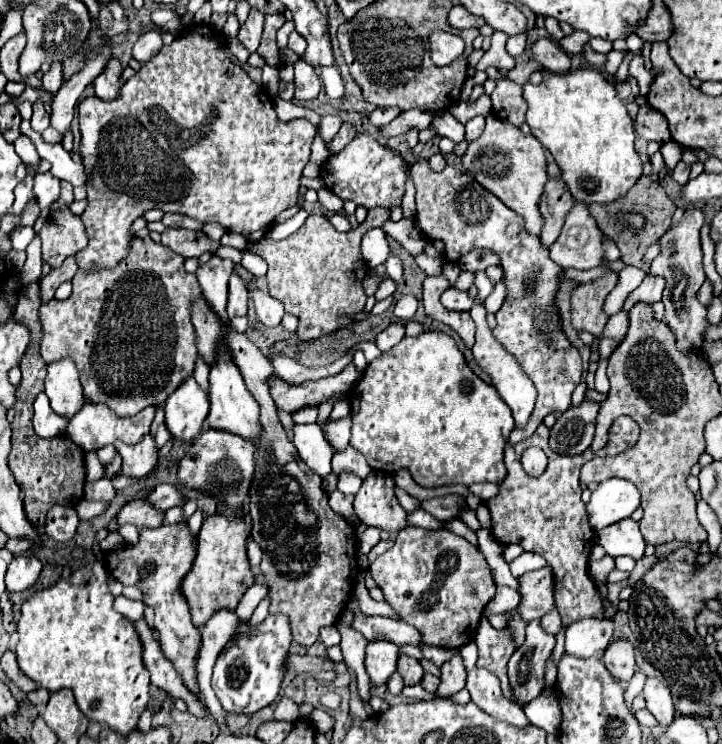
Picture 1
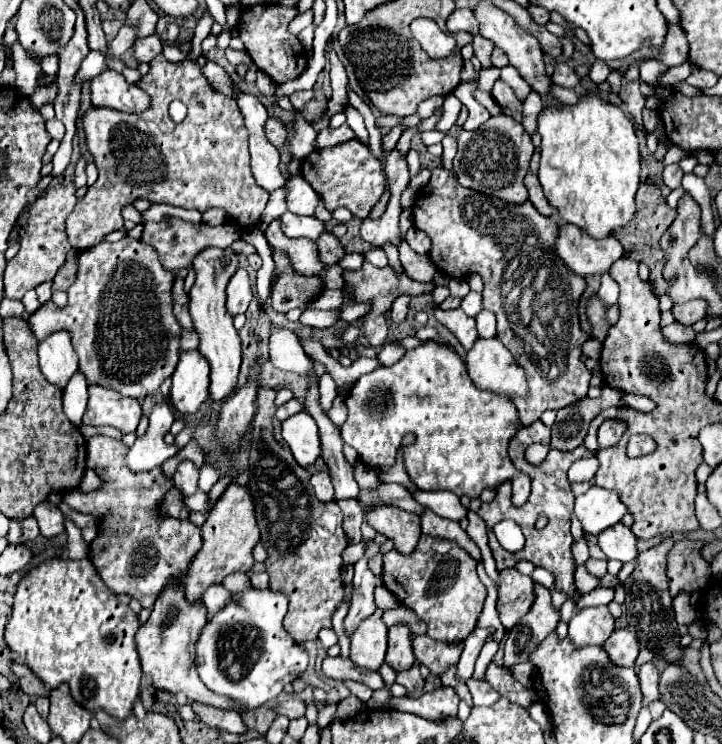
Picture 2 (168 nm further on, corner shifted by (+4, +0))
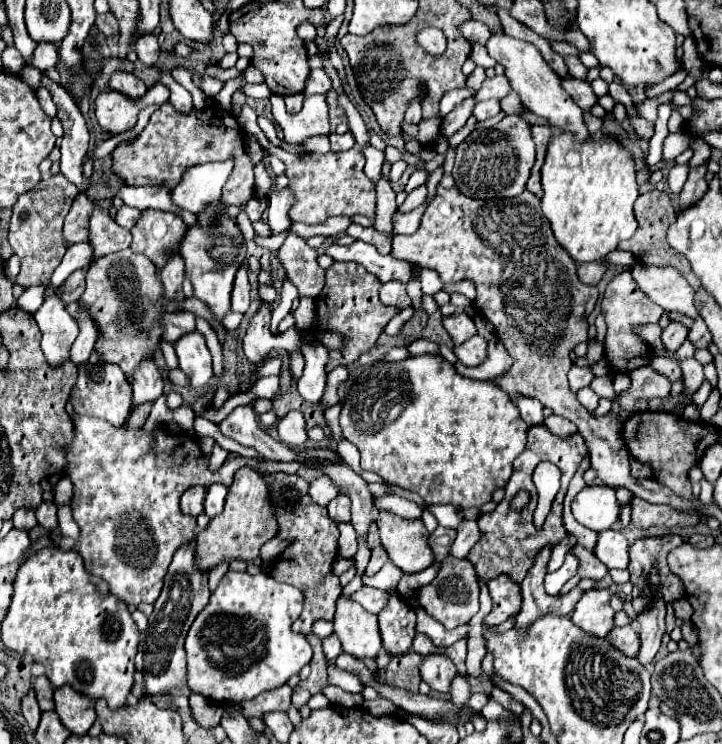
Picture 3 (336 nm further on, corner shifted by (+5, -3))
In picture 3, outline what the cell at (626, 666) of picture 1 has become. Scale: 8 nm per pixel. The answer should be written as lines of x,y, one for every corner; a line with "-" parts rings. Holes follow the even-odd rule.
627,625
627,627
613,627
607,635
609,643
613,643
613,647
617,647
623,655
635,657
639,651
639,633

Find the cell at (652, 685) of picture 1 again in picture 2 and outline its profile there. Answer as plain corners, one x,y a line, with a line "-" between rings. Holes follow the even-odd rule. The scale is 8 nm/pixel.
646,662
640,666
638,676
640,676
640,684
642,684
642,694
644,694
644,704
648,706
654,700
660,700
660,692
658,692
658,668
652,662

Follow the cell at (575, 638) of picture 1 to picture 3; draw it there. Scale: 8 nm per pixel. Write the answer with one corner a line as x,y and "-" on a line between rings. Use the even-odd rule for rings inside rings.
613,587
587,591
579,599
579,603
571,615
573,623
577,627
585,629
585,633
589,633
593,637
601,637
601,639
607,637
607,633
613,629
613,615
615,615
615,611
609,605
609,597
613,593
615,593

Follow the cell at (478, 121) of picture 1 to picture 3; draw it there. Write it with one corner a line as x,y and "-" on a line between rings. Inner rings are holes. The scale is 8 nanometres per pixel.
489,99
489,101
481,101
481,103
477,103
473,115
477,117
479,123
489,123
489,119
493,119
499,111
501,111
499,101
497,101
497,99

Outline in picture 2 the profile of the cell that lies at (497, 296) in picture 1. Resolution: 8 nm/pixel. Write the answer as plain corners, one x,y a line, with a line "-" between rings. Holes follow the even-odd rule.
468,292
468,294
462,298
460,308
462,308
468,316
476,316
476,314
482,310
482,294
480,294
480,292

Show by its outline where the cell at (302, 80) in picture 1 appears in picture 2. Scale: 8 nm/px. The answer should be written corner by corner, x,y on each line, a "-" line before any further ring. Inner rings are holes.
302,90
302,92
294,92
290,96
290,102
294,104
296,110
302,110
310,98
312,98
312,90

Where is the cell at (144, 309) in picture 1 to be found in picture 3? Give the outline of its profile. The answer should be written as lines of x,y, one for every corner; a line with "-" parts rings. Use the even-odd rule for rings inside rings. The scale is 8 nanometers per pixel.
123,249
95,259
87,269
85,281
87,287
79,305
89,311
91,319
99,327
95,351
107,363
117,363
129,379
129,375
133,375
133,367
137,367
141,359
155,359
153,353
163,337
163,315
167,311
163,309
165,289
161,287
161,279
157,279
157,267
145,255

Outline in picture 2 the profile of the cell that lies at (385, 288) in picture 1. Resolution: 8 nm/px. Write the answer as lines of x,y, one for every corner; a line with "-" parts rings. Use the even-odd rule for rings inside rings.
344,304
342,308
338,308
338,320
352,324
354,320
362,318
368,310
370,310
370,304

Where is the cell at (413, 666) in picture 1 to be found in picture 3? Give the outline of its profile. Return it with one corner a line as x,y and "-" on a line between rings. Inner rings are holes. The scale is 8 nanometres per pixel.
395,589
391,591
389,605
377,617
385,651
393,657
409,651
415,637
415,611
399,599

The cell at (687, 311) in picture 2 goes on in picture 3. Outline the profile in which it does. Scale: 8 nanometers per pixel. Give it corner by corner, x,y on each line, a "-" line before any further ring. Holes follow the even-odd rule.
671,321
665,329
663,329
663,345
669,349
669,351
677,351
681,347
681,343
687,339
687,333
689,329
681,323
681,321

